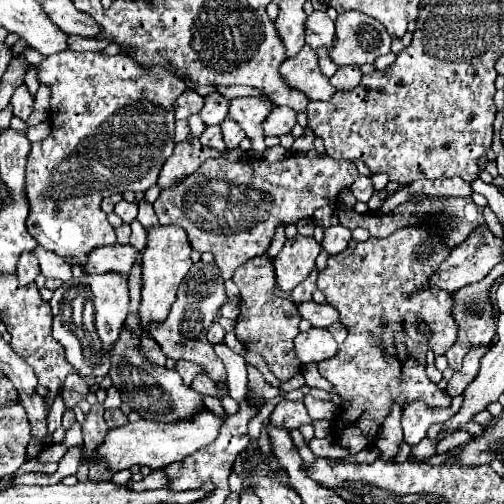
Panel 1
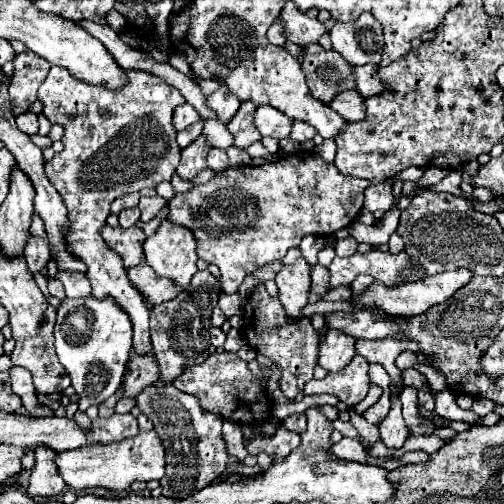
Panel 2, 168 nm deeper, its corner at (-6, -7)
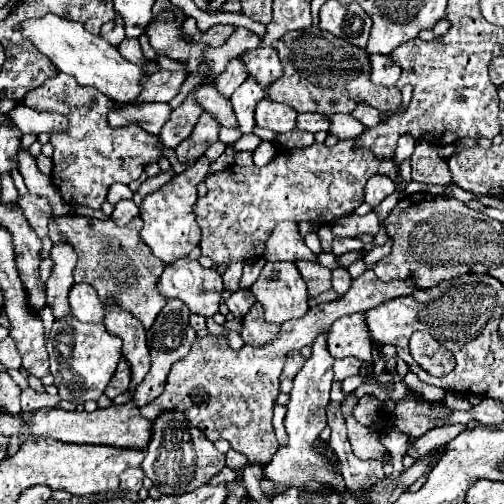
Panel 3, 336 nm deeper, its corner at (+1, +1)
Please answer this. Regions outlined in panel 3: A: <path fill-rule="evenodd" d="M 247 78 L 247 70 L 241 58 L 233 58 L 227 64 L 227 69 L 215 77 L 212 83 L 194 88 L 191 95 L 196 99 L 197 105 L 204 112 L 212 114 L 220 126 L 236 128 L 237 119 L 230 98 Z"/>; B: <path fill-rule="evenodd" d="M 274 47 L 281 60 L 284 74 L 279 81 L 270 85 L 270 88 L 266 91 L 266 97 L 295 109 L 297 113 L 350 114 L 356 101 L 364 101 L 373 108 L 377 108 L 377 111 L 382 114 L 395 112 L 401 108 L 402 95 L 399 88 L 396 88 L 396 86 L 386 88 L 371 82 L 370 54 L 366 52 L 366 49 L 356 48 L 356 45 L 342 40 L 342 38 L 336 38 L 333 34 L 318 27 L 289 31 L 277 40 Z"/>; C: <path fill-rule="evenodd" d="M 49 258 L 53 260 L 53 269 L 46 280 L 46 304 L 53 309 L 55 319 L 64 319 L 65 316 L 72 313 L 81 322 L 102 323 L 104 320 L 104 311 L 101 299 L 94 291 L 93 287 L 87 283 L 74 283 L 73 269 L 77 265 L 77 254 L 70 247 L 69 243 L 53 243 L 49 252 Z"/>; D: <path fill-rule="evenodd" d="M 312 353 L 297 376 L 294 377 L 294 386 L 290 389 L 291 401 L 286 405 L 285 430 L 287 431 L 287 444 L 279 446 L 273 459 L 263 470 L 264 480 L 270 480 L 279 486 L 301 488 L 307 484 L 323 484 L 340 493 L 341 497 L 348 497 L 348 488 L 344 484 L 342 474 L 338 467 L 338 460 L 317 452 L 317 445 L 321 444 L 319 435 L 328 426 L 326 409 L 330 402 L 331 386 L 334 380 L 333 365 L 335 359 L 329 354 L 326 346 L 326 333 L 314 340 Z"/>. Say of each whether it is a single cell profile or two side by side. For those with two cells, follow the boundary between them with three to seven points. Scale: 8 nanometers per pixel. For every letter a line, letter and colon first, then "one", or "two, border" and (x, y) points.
A: two, border (212, 83), (218, 93), (229, 98)
B: one
C: two, border (74, 283), (68, 289), (67, 295), (71, 312)
D: one

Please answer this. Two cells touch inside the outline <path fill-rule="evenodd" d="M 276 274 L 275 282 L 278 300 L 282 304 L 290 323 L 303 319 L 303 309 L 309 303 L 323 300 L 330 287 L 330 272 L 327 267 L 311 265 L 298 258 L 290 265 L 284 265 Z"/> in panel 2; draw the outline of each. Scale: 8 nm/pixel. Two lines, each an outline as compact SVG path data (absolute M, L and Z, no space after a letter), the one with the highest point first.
M301 257L281 269L275 278L277 298L286 312L288 321L295 323L303 319L303 309L309 304L311 265Z
M321 265L311 267L309 303L316 303L319 300L323 300L322 296L330 289L330 272L328 268Z

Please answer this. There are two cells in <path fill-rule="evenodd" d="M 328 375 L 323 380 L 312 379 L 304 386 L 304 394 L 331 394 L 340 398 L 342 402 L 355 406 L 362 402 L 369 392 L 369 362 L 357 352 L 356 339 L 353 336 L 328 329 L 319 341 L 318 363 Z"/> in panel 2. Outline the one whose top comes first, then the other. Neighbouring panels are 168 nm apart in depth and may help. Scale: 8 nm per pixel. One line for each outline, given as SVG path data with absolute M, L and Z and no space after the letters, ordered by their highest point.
M328 329L319 341L318 363L328 373L343 370L357 356L356 339L353 336Z
M354 356L343 370L328 373L323 380L310 380L303 388L304 394L331 394L354 407L369 392L368 365L368 360L363 356Z

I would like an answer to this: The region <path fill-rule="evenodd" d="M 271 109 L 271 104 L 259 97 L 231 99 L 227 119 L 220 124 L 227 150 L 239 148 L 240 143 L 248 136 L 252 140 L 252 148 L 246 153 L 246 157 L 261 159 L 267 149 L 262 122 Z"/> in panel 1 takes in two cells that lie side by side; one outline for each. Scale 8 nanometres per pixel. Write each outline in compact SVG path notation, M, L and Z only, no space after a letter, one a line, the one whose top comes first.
M239 97L229 101L227 118L236 121L243 129L244 134L252 140L252 148L246 153L246 157L261 159L267 149L262 122L268 117L271 104L259 97Z
M227 118L222 121L220 127L227 150L235 150L236 148L239 148L240 143L246 137L246 134L244 134L240 125L238 125L236 121Z

